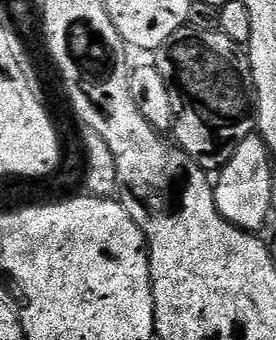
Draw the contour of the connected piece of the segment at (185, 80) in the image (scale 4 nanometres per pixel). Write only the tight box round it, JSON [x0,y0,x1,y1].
[155,25,257,173]

